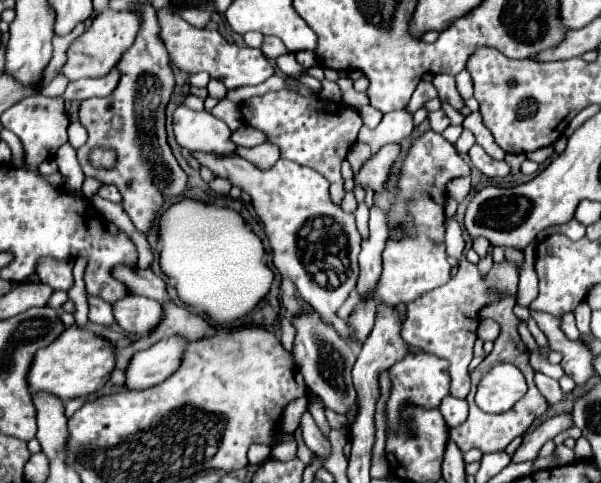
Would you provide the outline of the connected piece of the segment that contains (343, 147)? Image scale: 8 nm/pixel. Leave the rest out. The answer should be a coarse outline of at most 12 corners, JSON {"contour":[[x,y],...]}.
{"contour":[[269,91],[241,103],[281,157],[343,199],[341,164],[363,125],[339,102]]}

